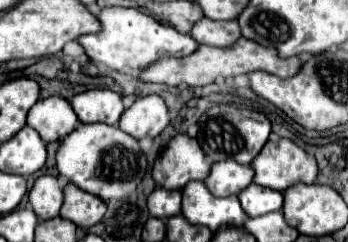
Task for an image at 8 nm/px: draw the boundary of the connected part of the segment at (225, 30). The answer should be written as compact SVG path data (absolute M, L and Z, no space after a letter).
M200 19L192 33L198 43L212 45L212 47L228 47L230 43L236 43L240 39L240 25L236 21L212 21L212 19Z

